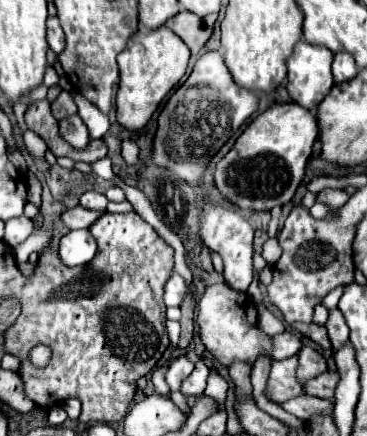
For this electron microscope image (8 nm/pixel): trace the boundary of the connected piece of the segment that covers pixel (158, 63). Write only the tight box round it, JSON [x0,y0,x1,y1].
[116,29,190,131]

